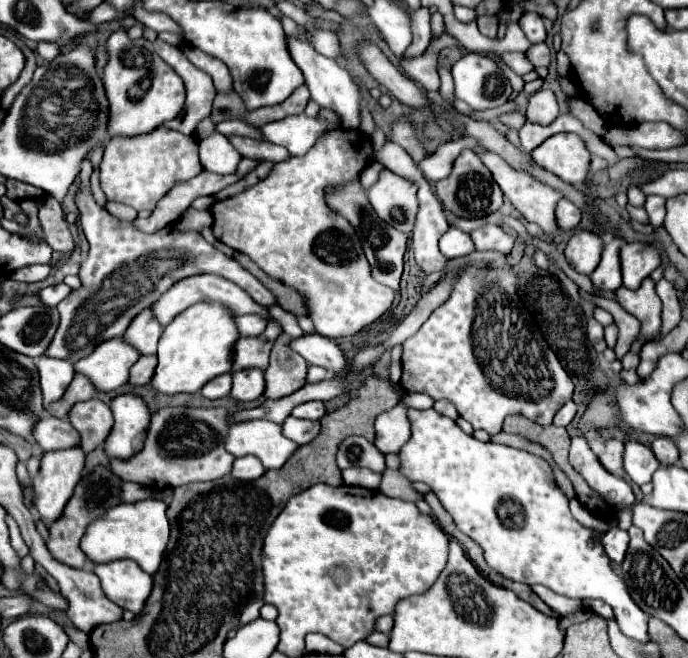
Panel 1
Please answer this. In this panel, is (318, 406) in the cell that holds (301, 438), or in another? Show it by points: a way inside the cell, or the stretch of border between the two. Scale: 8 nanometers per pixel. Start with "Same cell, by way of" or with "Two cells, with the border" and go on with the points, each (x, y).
Two cells, with the border (291, 414), (294, 417), (297, 417), (298, 419), (307, 419), (310, 421), (320, 420)

